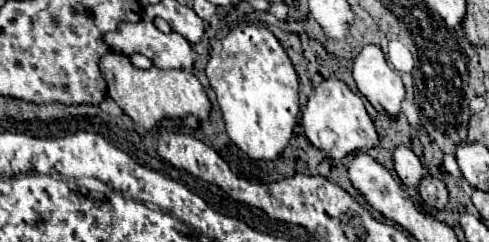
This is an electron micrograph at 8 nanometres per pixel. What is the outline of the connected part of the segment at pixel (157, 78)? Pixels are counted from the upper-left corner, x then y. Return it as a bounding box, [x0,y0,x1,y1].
[99,53,211,129]

